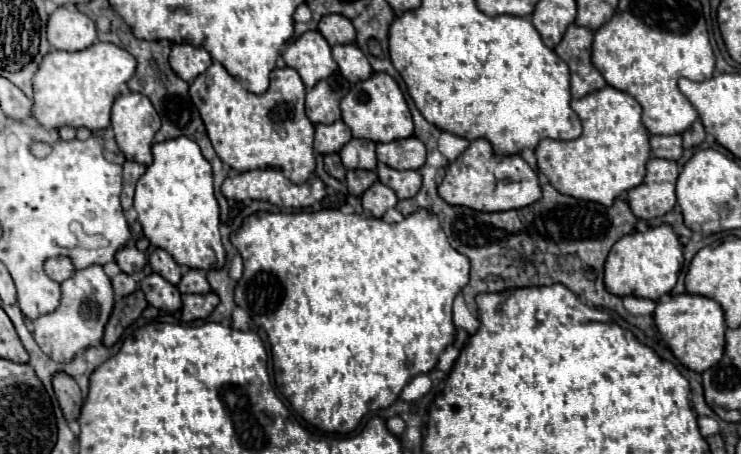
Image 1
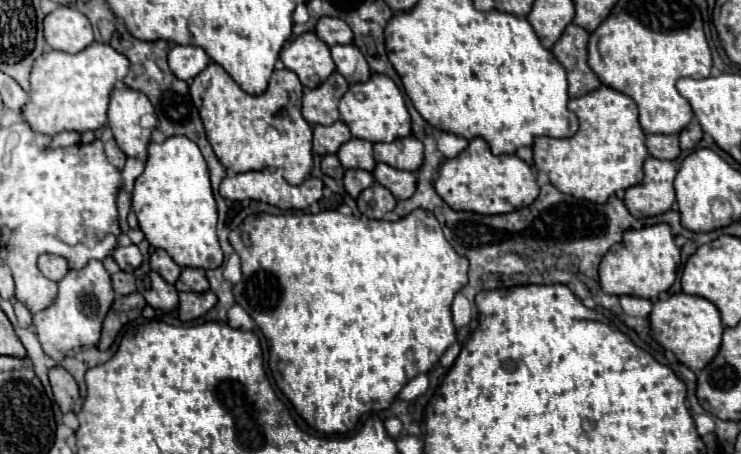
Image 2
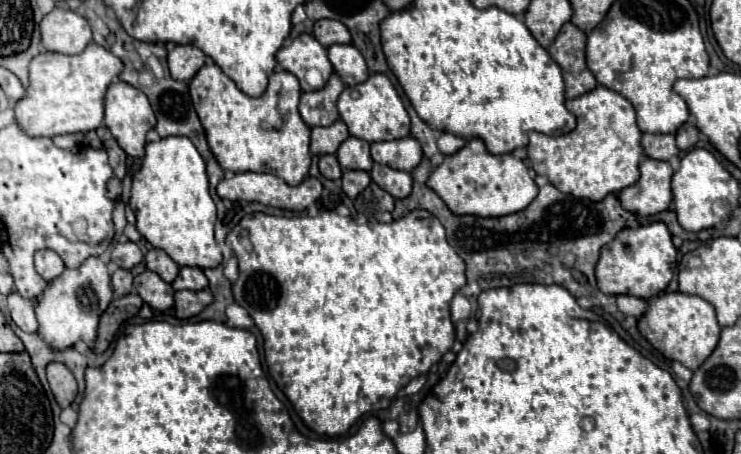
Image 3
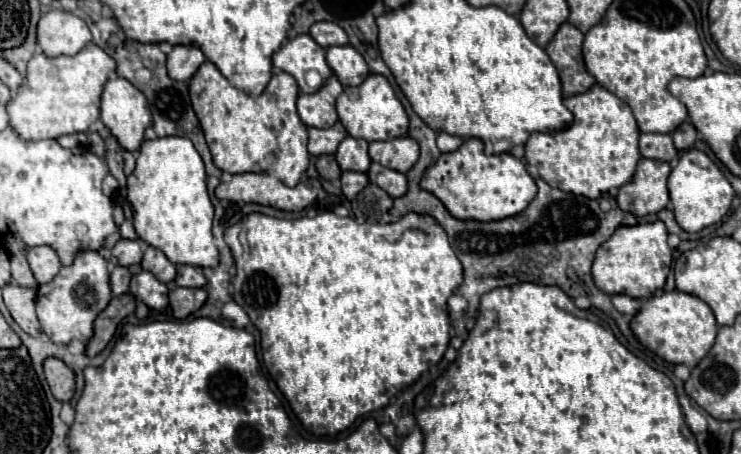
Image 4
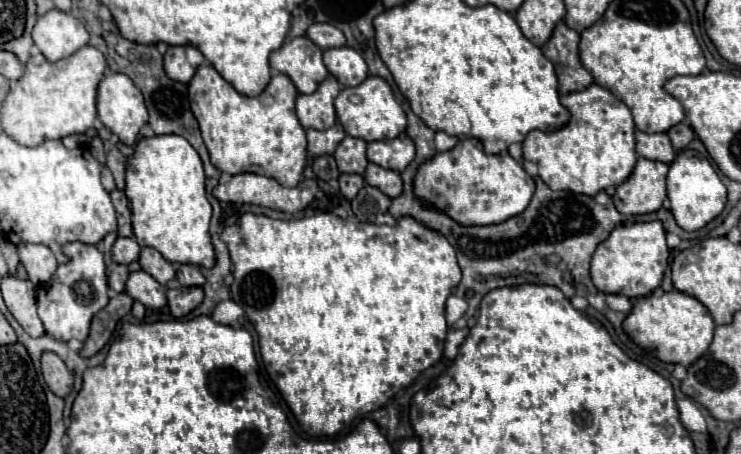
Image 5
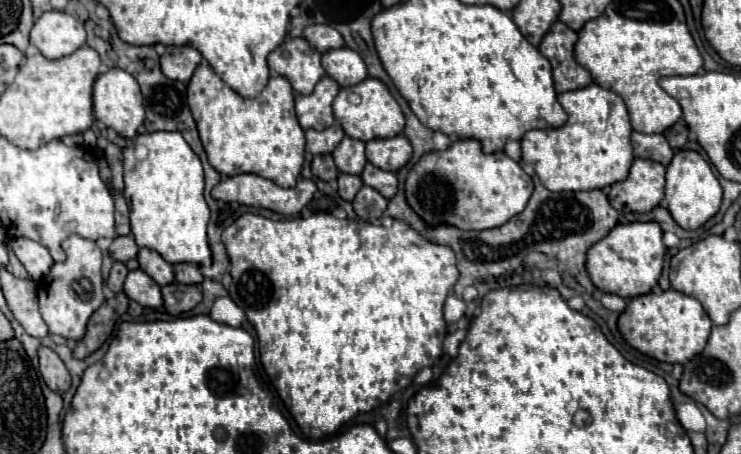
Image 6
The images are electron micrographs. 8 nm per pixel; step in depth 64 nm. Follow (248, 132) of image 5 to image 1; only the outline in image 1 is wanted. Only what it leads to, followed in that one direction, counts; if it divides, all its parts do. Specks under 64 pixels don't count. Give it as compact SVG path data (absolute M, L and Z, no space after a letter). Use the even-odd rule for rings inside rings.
M214 60L212 66L190 84L190 98L204 120L208 138L218 158L224 164L228 164L236 172L246 172L246 170L256 170L256 168L278 168L294 184L306 182L316 168L316 158L314 158L314 148L312 148L314 124L308 120L304 112L304 94L306 94L306 86L300 74L288 66L272 70L270 88L264 94L254 94L242 88L218 60Z

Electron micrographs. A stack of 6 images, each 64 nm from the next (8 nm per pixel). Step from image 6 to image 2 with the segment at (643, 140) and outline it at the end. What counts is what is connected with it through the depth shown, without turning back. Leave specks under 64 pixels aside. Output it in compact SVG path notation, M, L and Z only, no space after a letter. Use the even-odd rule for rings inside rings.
M648 134L646 146L650 156L658 160L676 160L680 156L680 142L678 136L662 136L662 134Z

